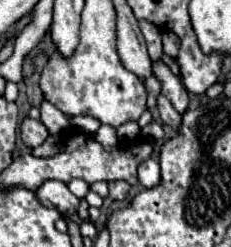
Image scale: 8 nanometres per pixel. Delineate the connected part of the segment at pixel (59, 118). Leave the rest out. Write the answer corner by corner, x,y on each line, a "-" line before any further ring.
47,99
41,101
39,111
41,111
41,121
45,123
47,131
49,131
53,137
59,137
59,135
63,135
63,133
69,129
69,117
63,115
63,113
61,113
53,103
49,103

